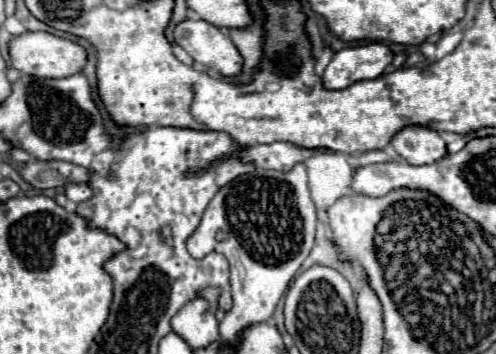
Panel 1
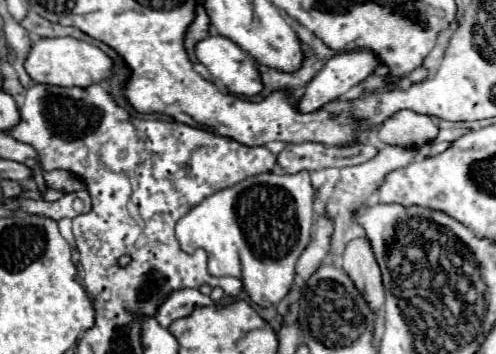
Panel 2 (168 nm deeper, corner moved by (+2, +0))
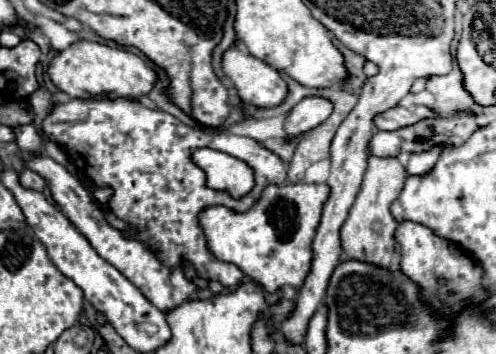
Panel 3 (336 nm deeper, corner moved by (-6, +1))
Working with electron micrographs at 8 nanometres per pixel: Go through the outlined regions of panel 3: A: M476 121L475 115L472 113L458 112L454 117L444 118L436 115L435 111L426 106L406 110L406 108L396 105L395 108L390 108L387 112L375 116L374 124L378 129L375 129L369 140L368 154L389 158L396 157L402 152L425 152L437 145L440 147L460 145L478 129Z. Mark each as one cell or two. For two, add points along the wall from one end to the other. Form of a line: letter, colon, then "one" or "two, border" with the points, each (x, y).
A: two, border (436, 116), (424, 118), (418, 122), (390, 131), (376, 129)

